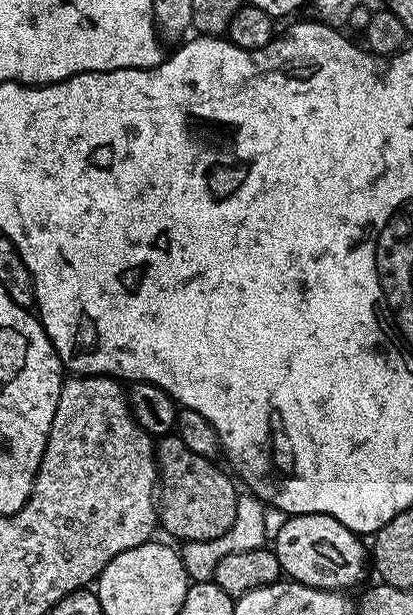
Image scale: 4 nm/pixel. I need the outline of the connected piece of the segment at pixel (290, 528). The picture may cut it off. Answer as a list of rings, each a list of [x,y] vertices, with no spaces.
[[[303,514],[303,515],[294,515],[288,516],[282,524],[277,528],[274,537],[275,544],[273,544],[273,550],[276,553],[276,556],[279,557],[279,563],[282,572],[292,581],[296,583],[305,584],[311,588],[323,588],[325,590],[340,590],[347,591],[350,590],[349,587],[357,584],[363,577],[365,573],[365,567],[368,568],[369,565],[369,555],[365,546],[365,549],[362,545],[364,543],[357,535],[356,532],[347,530],[341,522],[335,521],[333,517],[327,514]]]

